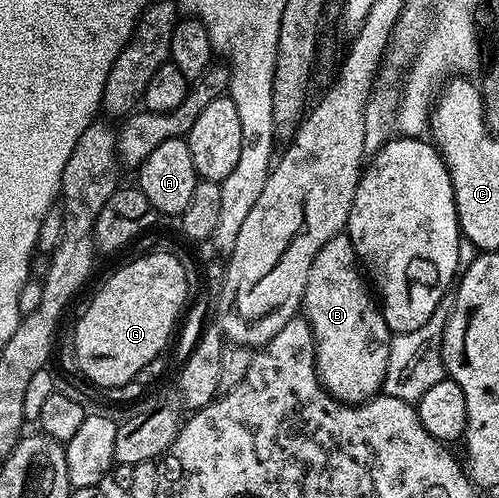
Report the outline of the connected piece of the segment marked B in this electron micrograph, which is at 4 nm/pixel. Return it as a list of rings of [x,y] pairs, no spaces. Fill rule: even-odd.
[[[343,232],[332,236],[332,240],[316,252],[316,260],[312,260],[302,310],[314,333],[318,379],[339,402],[357,404],[382,390],[392,335],[379,303],[372,294],[370,299],[369,293],[350,235]]]

